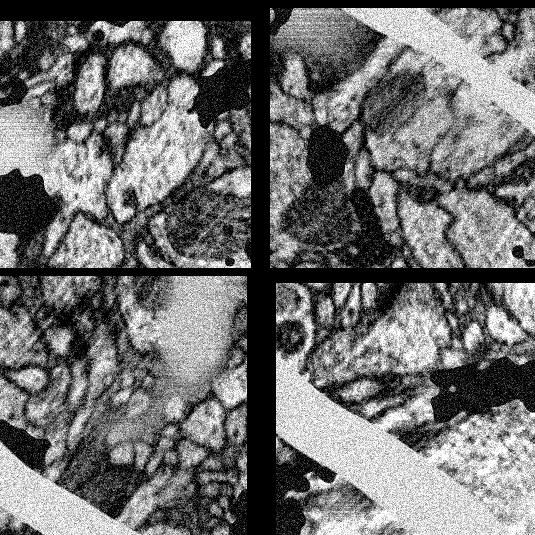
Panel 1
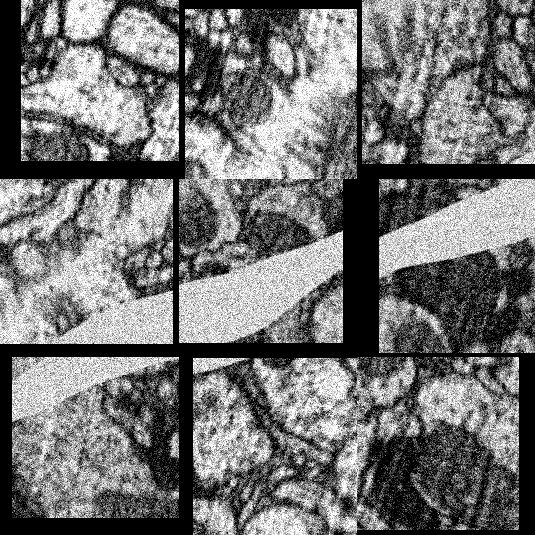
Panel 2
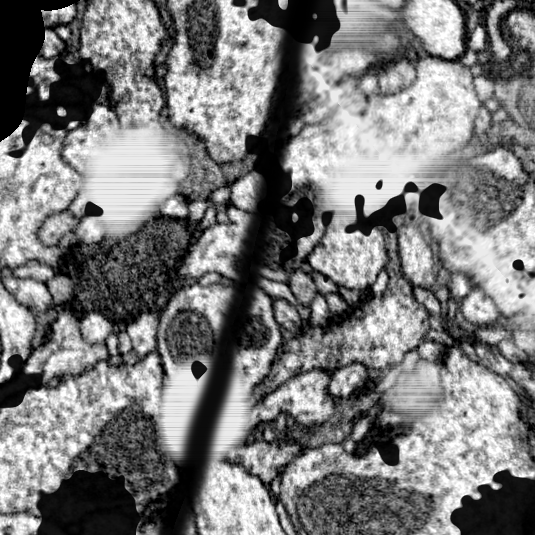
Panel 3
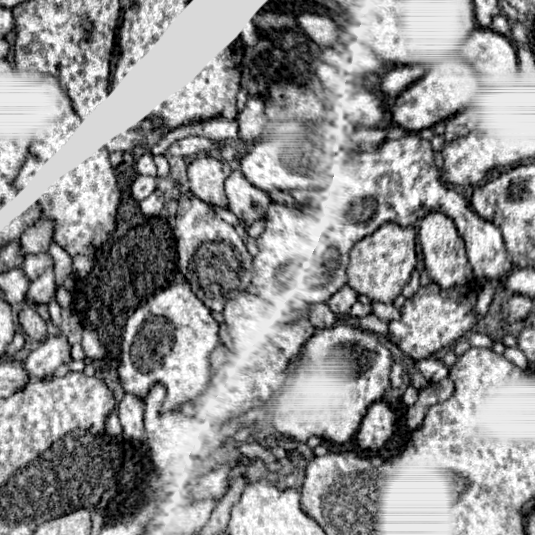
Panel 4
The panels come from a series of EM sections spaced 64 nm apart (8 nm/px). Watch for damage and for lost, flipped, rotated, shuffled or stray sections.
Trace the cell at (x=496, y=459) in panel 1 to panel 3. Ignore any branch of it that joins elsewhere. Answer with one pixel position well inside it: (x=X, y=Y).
(x=436, y=510)

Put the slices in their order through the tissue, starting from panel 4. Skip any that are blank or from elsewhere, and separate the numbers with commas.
4, 2, 3, 1

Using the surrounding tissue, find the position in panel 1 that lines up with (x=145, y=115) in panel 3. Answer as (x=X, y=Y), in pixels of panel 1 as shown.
(x=106, y=353)

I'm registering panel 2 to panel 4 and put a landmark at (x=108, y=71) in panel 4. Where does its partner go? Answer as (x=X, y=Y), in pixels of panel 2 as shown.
(x=384, y=38)

